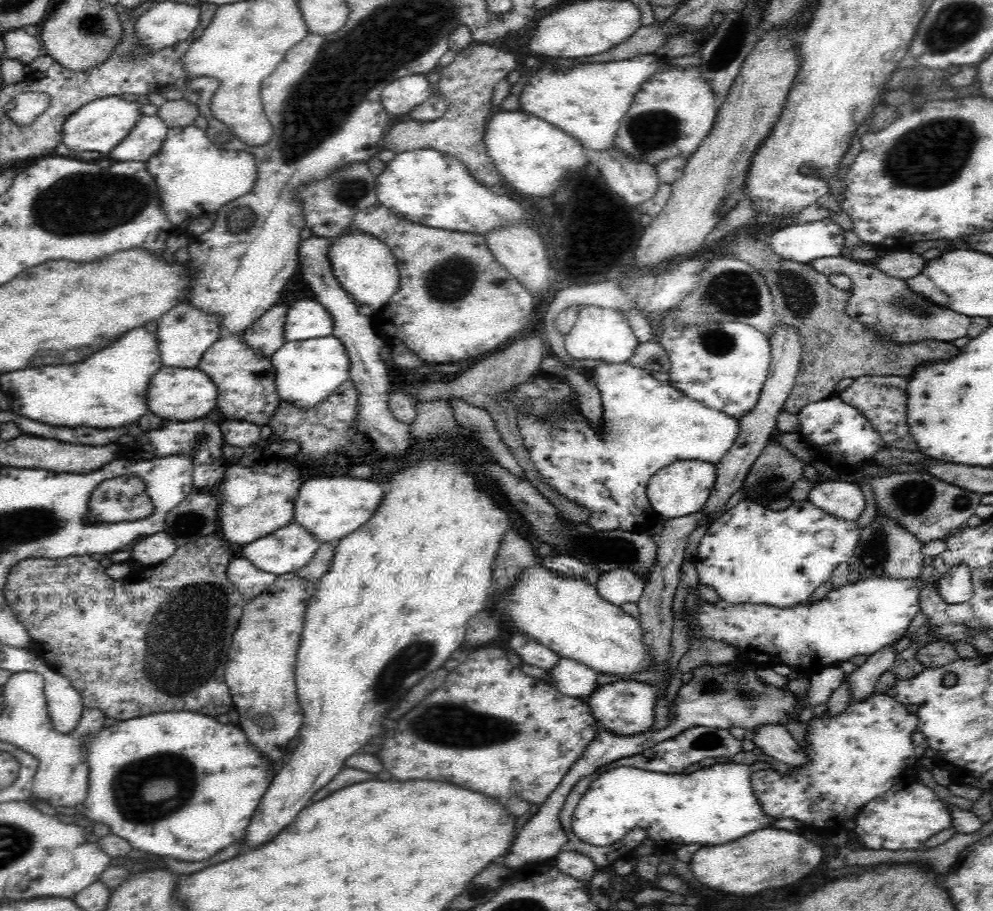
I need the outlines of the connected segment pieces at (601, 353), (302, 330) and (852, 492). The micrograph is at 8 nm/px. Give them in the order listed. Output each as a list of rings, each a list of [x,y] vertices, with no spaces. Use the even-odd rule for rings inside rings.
[[[580,305],[578,321],[564,336],[566,352],[576,360],[592,359],[614,364],[626,363],[630,356],[634,356],[638,344],[623,312],[596,306]]]
[[[311,296],[295,299],[286,312],[285,341],[298,342],[333,335],[332,318],[324,305]]]
[[[844,479],[824,481],[814,485],[808,500],[826,514],[856,522],[864,512],[864,495],[856,482]]]

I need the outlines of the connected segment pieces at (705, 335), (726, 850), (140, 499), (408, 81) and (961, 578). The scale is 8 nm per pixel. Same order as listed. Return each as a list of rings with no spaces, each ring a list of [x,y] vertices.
[[[737,321],[704,326],[664,322],[657,341],[671,362],[669,383],[678,391],[735,419],[756,406],[768,378],[771,349],[767,337],[753,326]]]
[[[764,828],[732,844],[716,848],[700,848],[692,856],[690,868],[694,876],[702,884],[708,884],[710,888],[718,888],[730,894],[756,894],[764,888],[776,888],[798,882],[822,862],[822,856],[824,856],[822,846],[806,840],[800,834],[778,828]]]
[[[122,475],[101,482],[88,504],[88,523],[115,523],[146,518],[154,505],[138,476]]]
[[[427,75],[402,76],[382,90],[381,101],[388,114],[406,114],[422,104],[432,93]]]
[[[956,565],[949,568],[945,575],[937,580],[939,598],[946,604],[962,604],[974,594],[972,575],[968,565]]]

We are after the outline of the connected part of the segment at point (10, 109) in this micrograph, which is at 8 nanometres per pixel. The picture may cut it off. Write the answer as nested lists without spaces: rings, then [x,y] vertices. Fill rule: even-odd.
[[[25,92],[19,94],[6,103],[5,115],[12,119],[14,123],[30,124],[34,123],[37,116],[40,116],[47,105],[47,98],[42,92]]]

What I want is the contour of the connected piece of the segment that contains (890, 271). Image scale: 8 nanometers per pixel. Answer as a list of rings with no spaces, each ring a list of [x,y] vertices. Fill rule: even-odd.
[[[910,250],[891,251],[889,255],[875,257],[875,267],[891,277],[907,280],[918,276],[926,264],[926,259]]]

